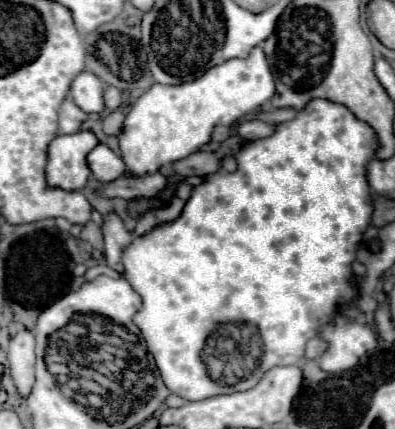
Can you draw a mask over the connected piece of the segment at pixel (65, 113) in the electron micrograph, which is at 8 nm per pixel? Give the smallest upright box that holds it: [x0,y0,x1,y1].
[60,96,88,134]

